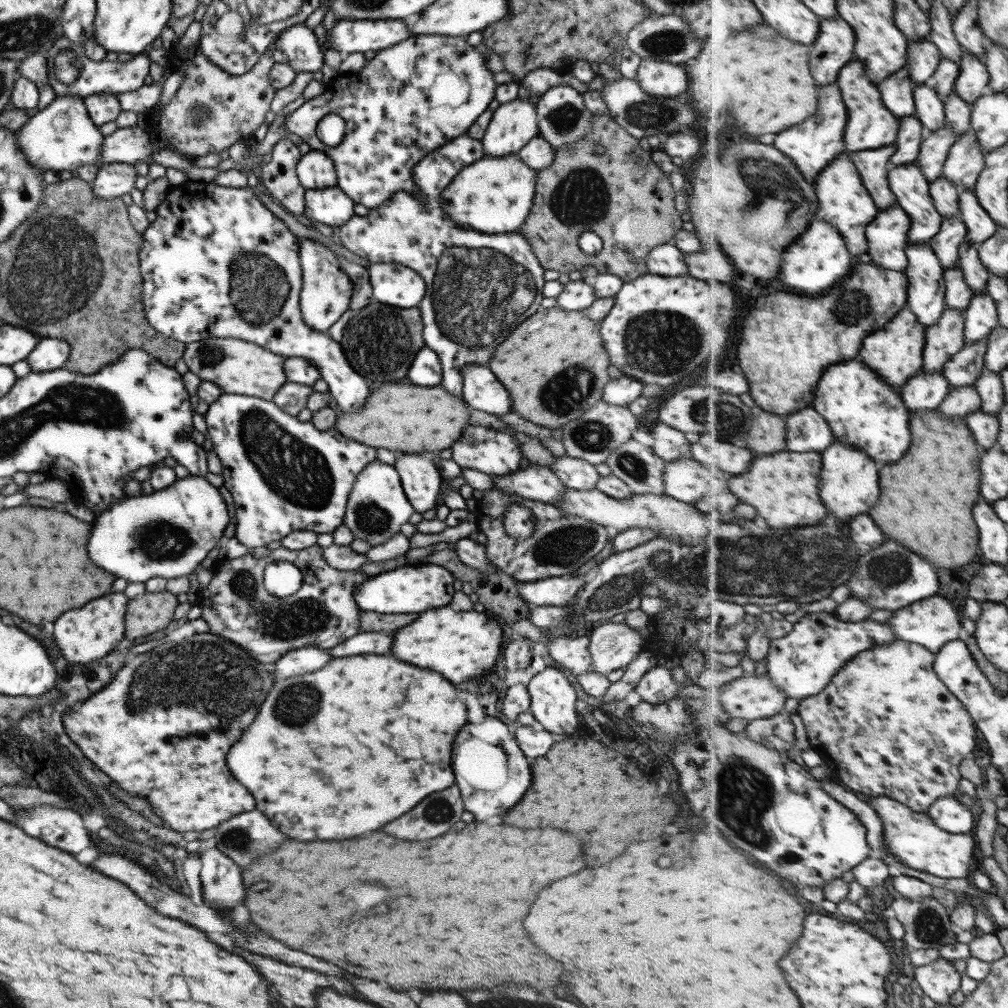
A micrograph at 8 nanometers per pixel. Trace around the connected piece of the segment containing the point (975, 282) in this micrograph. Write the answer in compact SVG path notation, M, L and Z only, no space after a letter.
M966 242L959 250L958 266L961 266L966 284L973 290L974 294L987 289L991 274L987 266L979 258L981 244L970 244Z

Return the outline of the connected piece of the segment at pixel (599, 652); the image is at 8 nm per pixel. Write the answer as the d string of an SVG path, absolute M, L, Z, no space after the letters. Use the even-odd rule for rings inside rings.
M601 622L586 631L589 658L597 674L607 675L611 670L624 669L645 647L641 636L623 622Z

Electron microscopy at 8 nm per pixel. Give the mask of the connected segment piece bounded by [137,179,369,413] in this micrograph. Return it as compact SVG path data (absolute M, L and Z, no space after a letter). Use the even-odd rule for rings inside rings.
M183 183L171 184L166 188L166 194L163 199L159 200L159 205L155 210L155 220L151 220L145 231L140 235L142 239L141 247L137 253L138 270L141 276L141 304L143 304L143 314L145 320L157 332L171 338L173 341L189 344L198 342L199 340L209 338L235 338L245 340L257 344L259 347L265 348L272 354L281 356L285 359L291 357L307 358L315 366L319 372L319 378L325 380L328 386L328 392L336 402L336 407L341 413L357 408L359 404L363 404L363 400L367 398L369 390L365 386L365 382L361 380L361 376L357 374L350 364L347 364L345 356L339 347L338 342L331 340L326 336L325 332L314 331L305 325L300 315L298 305L298 294L302 288L302 275L299 265L298 249L299 240L295 238L285 224L274 216L261 201L255 196L253 190L247 186L241 188L223 187L211 188L211 184L203 184L203 188L191 188L191 184Z

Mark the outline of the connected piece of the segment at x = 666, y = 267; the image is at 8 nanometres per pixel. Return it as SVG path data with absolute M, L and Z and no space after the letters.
M670 242L654 247L647 253L645 266L648 274L659 276L679 276L687 272L683 264L683 254Z

